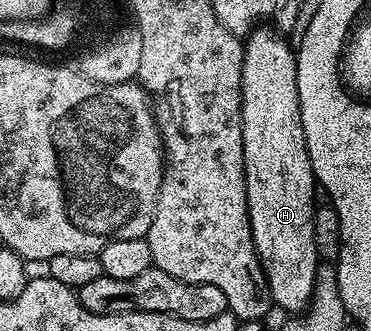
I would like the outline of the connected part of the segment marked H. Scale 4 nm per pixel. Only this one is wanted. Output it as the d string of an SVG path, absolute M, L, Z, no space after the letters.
M257 27L248 34L244 41L242 63L242 155L248 218L256 254L260 256L260 265L264 268L270 287L273 306L277 310L285 309L288 315L300 315L308 308L314 291L316 272L322 263L318 247L314 243L314 215L318 208L315 187L318 182L312 170L302 127L296 54L293 46L275 28L264 28Z

